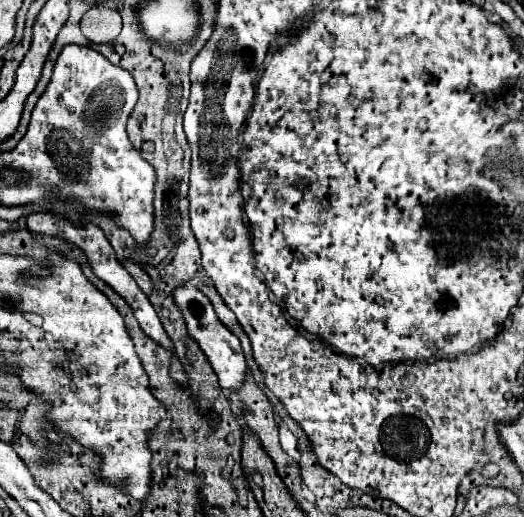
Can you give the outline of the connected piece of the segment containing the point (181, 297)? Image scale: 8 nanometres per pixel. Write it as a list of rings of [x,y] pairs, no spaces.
[[[179,286],[175,288],[173,292],[173,300],[177,304],[177,308],[181,310],[183,314],[183,320],[187,324],[187,332],[189,336],[201,346],[201,350],[205,352],[205,356],[209,358],[217,378],[219,378],[219,386],[225,390],[225,392],[237,392],[239,386],[243,384],[245,376],[247,376],[247,362],[245,362],[245,356],[243,356],[243,350],[241,350],[241,344],[239,344],[239,338],[235,334],[231,334],[217,318],[209,298],[195,290],[193,286]]]

